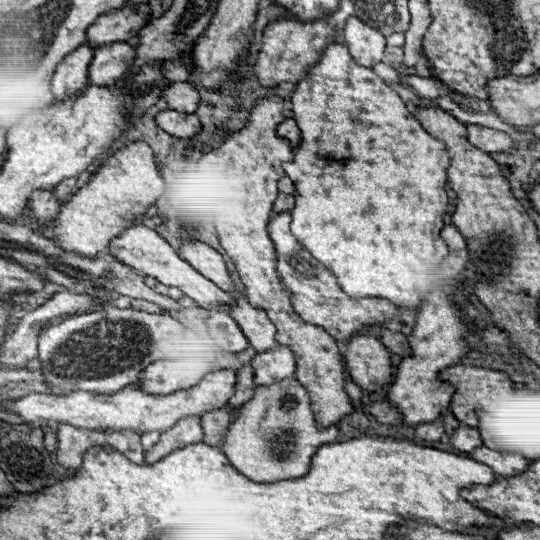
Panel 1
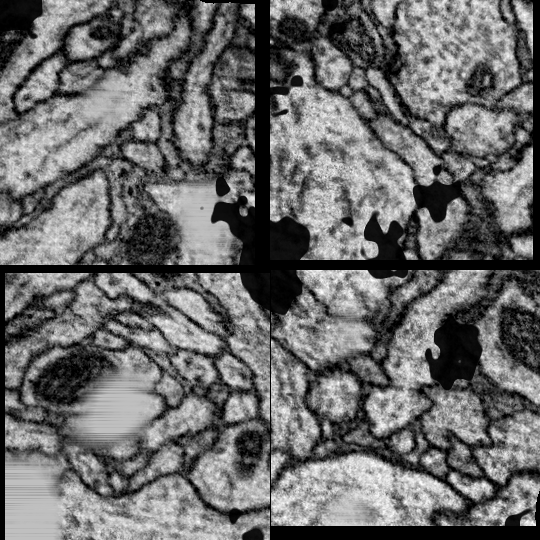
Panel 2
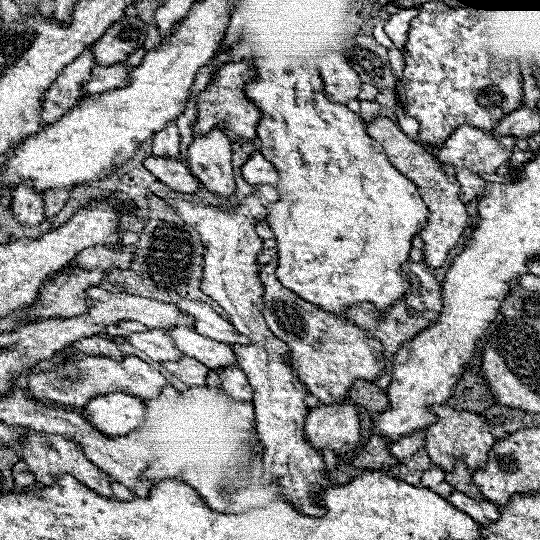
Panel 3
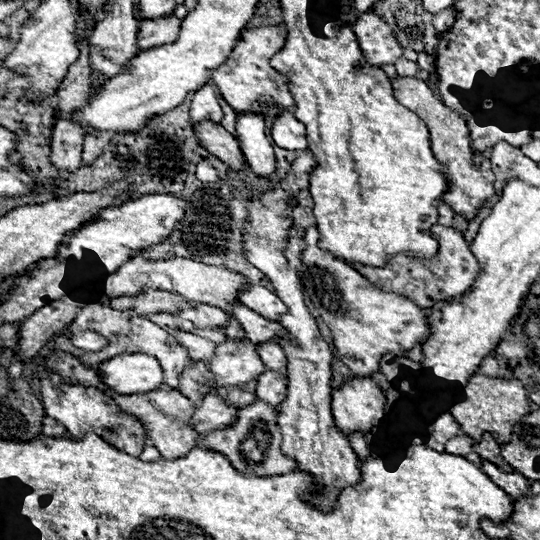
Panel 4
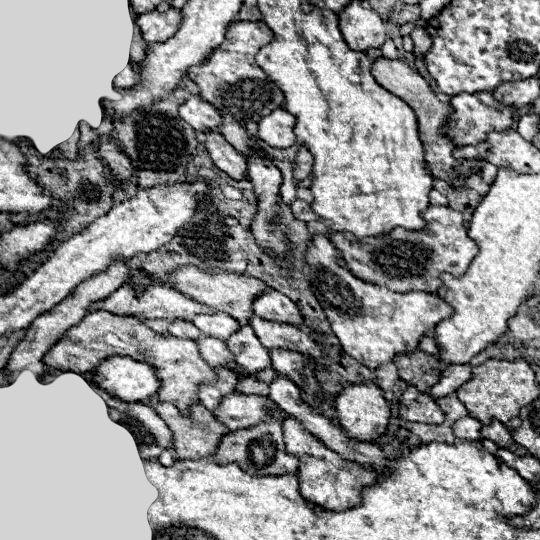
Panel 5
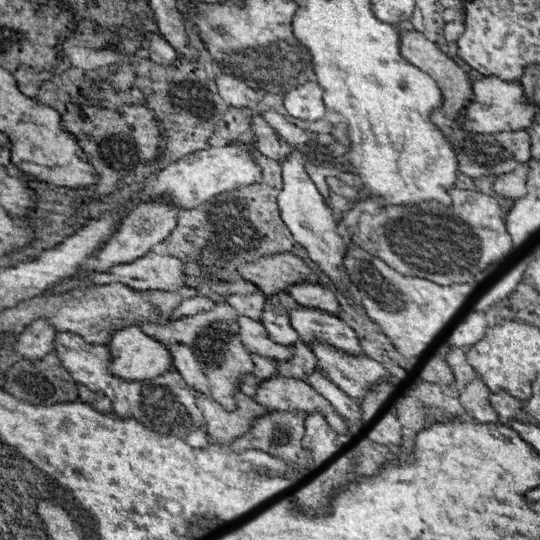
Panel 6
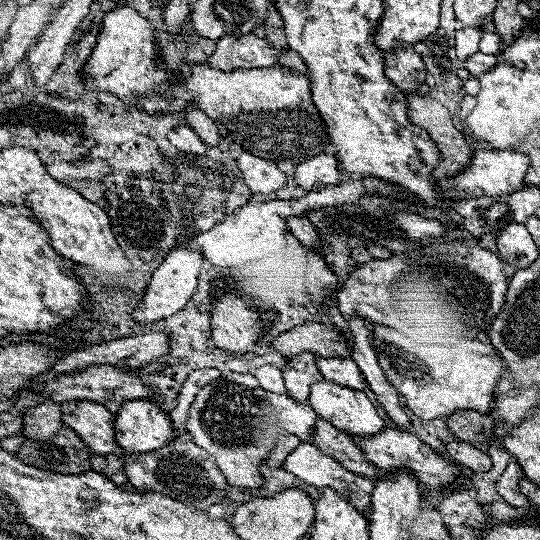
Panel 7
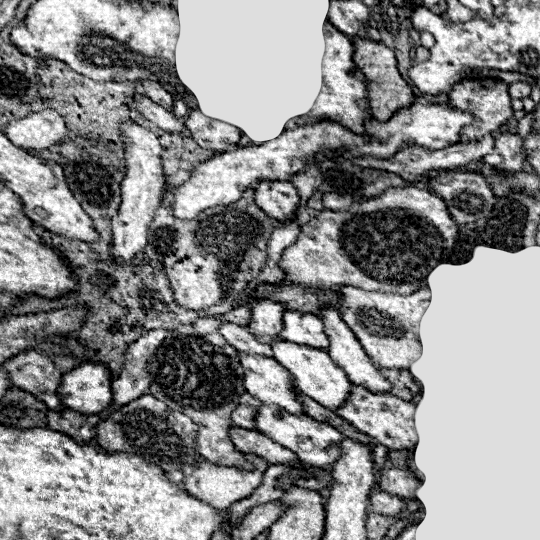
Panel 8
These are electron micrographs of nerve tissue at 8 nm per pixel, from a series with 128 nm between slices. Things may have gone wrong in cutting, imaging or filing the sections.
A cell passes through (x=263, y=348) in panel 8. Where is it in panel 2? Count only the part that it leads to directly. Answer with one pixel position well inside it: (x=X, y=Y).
(x=153, y=340)

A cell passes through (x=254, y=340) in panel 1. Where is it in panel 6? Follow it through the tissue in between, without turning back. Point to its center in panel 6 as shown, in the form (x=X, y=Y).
(x=355, y=375)

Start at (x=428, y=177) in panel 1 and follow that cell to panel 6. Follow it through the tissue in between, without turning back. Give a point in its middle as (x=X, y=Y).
(x=401, y=157)

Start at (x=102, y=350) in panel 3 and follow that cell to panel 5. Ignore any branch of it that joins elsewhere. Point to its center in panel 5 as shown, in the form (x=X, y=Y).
(x=177, y=362)

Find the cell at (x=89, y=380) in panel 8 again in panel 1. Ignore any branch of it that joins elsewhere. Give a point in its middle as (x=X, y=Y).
(x=169, y=376)

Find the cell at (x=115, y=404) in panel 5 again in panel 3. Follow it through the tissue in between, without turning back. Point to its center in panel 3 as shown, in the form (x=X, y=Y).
(x=49, y=457)

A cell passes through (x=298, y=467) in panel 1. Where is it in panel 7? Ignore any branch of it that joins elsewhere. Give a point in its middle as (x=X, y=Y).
(x=270, y=523)

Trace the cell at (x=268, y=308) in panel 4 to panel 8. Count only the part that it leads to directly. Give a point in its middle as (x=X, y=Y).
(x=300, y=329)

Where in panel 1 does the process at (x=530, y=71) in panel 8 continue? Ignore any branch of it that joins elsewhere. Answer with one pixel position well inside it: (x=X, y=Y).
(x=491, y=17)

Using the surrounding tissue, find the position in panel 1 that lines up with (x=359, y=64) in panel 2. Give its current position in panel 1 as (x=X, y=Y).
(x=391, y=37)

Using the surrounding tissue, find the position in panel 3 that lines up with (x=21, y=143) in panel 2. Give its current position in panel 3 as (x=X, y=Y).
(x=37, y=154)

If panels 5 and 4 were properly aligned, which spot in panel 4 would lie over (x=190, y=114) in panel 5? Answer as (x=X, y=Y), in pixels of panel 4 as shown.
(x=199, y=113)

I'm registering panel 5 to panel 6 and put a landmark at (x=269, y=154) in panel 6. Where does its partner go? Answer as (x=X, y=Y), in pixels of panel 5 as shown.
(x=239, y=180)

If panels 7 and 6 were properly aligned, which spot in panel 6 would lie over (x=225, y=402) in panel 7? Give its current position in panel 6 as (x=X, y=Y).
(x=208, y=331)

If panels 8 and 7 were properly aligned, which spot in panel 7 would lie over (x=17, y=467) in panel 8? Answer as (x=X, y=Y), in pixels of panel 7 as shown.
(x=57, y=507)

